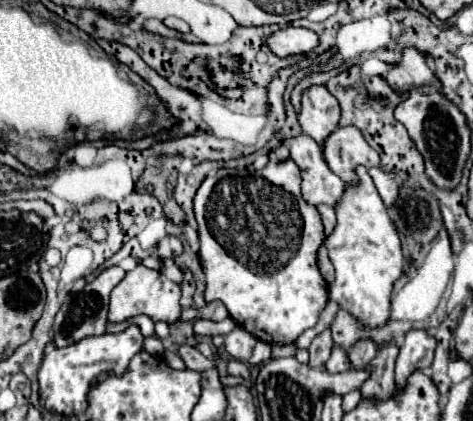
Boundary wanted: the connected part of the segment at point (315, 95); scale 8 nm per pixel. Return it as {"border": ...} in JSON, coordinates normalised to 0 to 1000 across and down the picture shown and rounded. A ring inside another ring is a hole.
{"border":[[[655,207],[638,226],[638,264],[630,283],[643,316],[681,349],[693,321],[715,302],[719,249],[689,207]]]}

